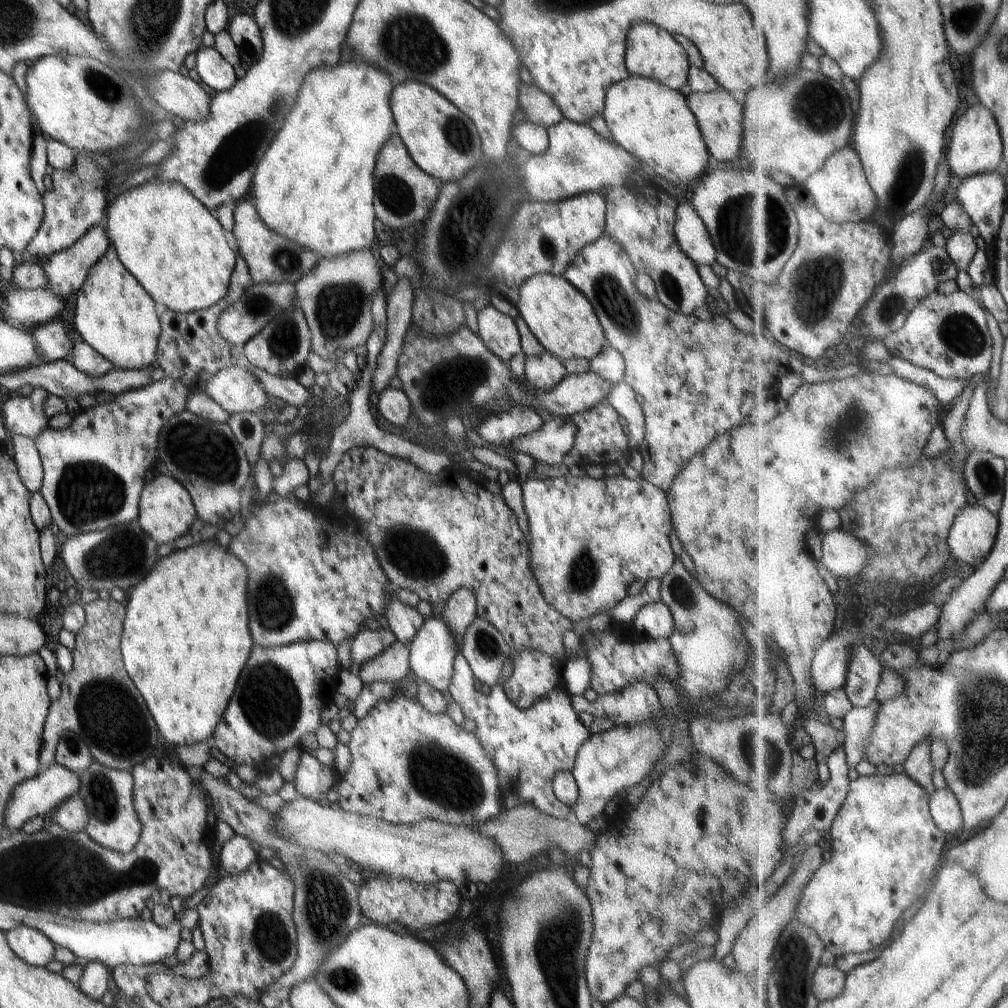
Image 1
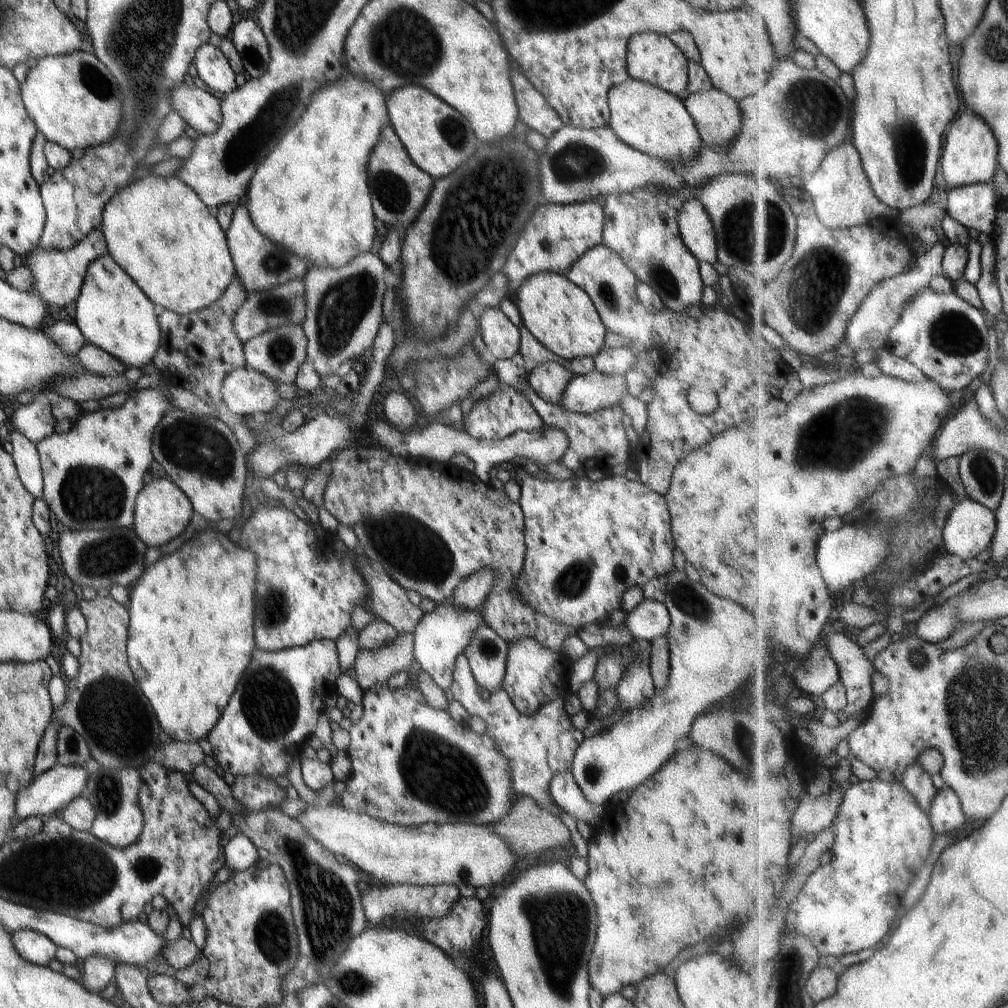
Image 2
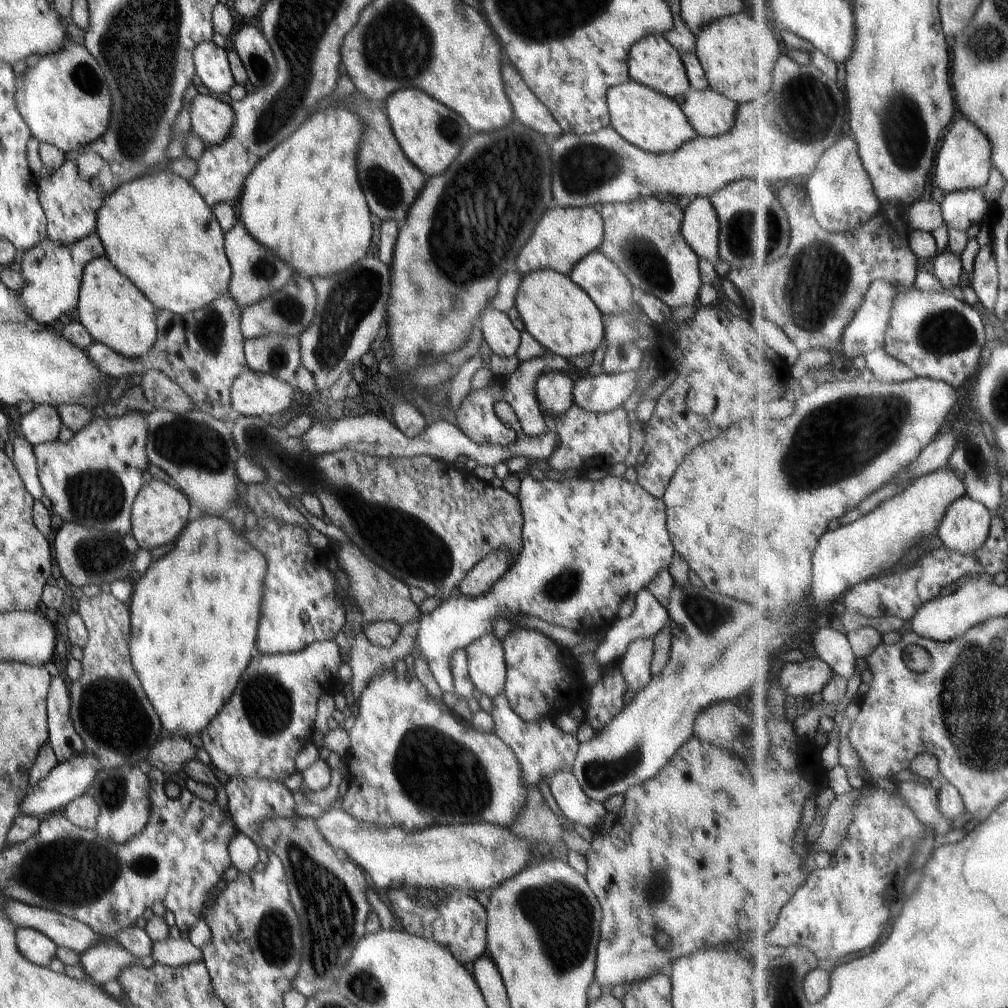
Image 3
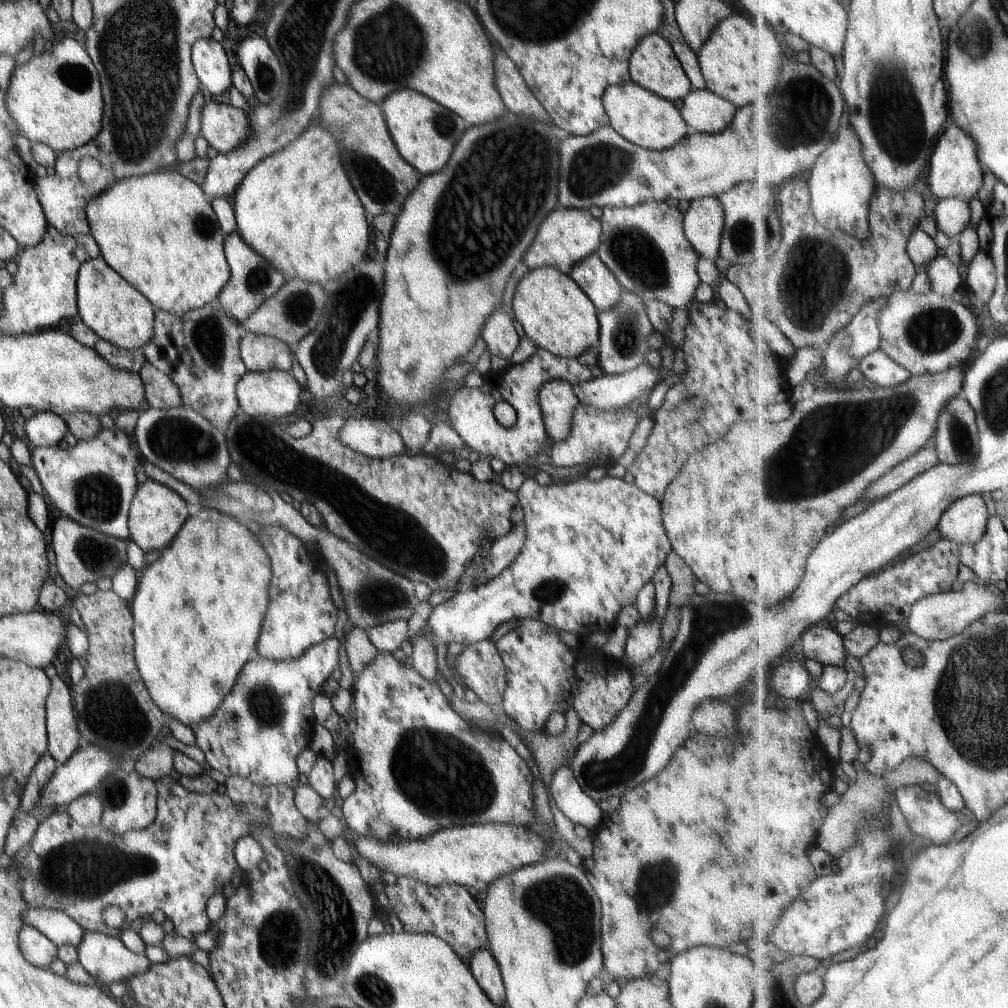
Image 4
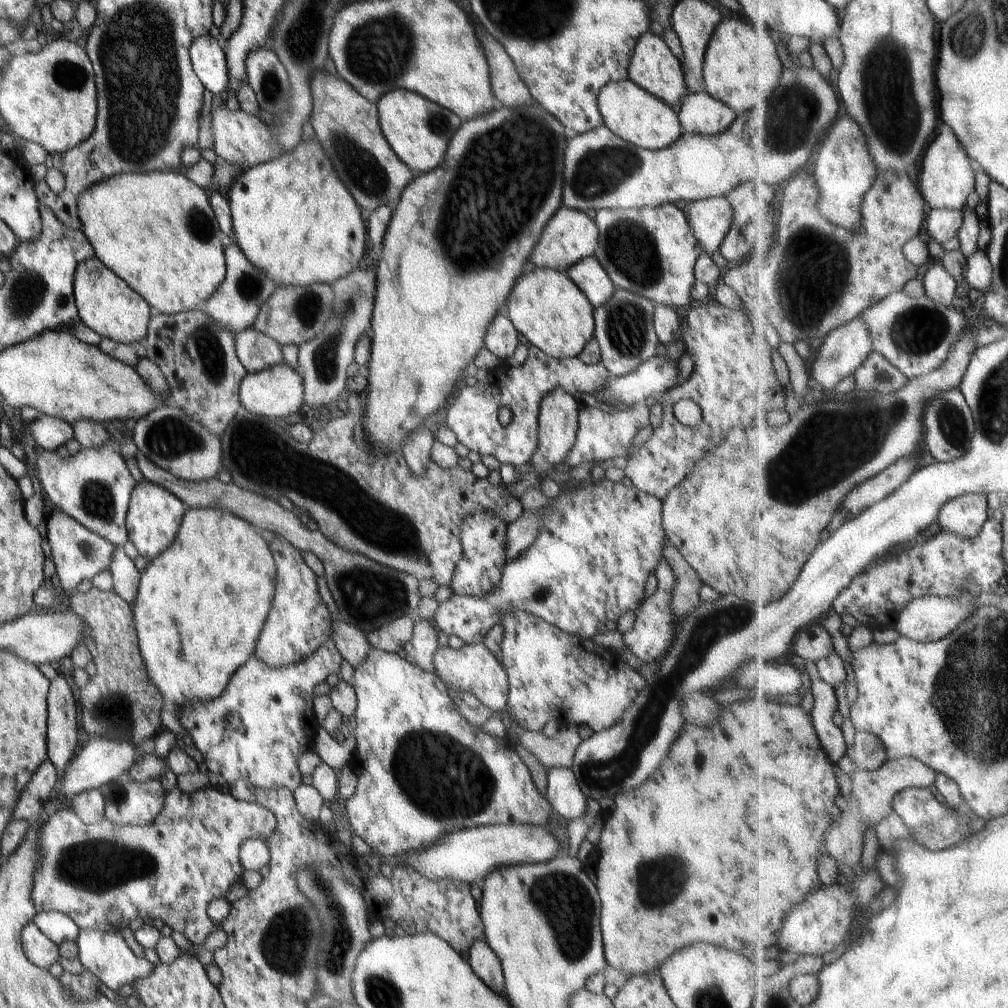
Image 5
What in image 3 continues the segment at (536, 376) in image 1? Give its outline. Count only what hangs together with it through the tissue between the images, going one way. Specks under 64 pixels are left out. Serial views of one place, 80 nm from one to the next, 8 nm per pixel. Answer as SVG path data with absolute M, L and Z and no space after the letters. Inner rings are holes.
M554 371L540 375L535 384L535 393L544 416L560 416L574 405L573 383L572 376L566 373Z

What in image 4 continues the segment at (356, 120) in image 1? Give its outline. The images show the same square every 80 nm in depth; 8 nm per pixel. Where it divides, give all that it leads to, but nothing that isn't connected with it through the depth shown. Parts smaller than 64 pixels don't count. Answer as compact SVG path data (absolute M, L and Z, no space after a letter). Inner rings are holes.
M310 125L294 142L291 142L282 150L276 151L273 155L263 158L254 168L246 174L236 187L235 193L231 198L231 204L237 222L238 236L245 244L255 251L262 259L268 262L270 267L274 267L286 281L300 279L304 282L322 284L329 280L337 279L351 268L354 268L360 261L364 260L366 248L370 244L370 226L366 221L366 211L359 198L356 198L356 191L352 188L348 180L343 164L340 164L339 146L337 138L332 136L330 131L322 128L321 125Z

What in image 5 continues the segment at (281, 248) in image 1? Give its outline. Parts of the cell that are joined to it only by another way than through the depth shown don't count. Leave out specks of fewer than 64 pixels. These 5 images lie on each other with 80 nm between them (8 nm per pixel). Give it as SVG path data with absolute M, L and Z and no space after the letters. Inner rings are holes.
M238 245L225 249L226 276L213 295L202 303L201 309L211 318L210 323L221 326L235 334L252 327L255 318L267 298L276 290L278 284L268 278L261 270L250 264Z

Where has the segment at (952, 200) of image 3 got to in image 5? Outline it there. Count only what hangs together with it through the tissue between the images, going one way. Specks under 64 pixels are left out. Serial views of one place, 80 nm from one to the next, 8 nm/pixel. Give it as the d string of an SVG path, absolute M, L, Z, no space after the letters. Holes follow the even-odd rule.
M932 209L929 214L926 234L930 240L937 241L940 245L957 238L958 232L965 221L965 210Z

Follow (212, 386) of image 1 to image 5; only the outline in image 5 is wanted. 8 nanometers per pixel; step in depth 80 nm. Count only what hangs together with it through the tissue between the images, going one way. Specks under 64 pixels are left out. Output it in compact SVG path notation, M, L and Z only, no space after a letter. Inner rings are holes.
M288 363L275 364L260 372L247 373L241 380L238 396L241 405L252 414L274 418L286 418L297 412L303 402L302 375Z

